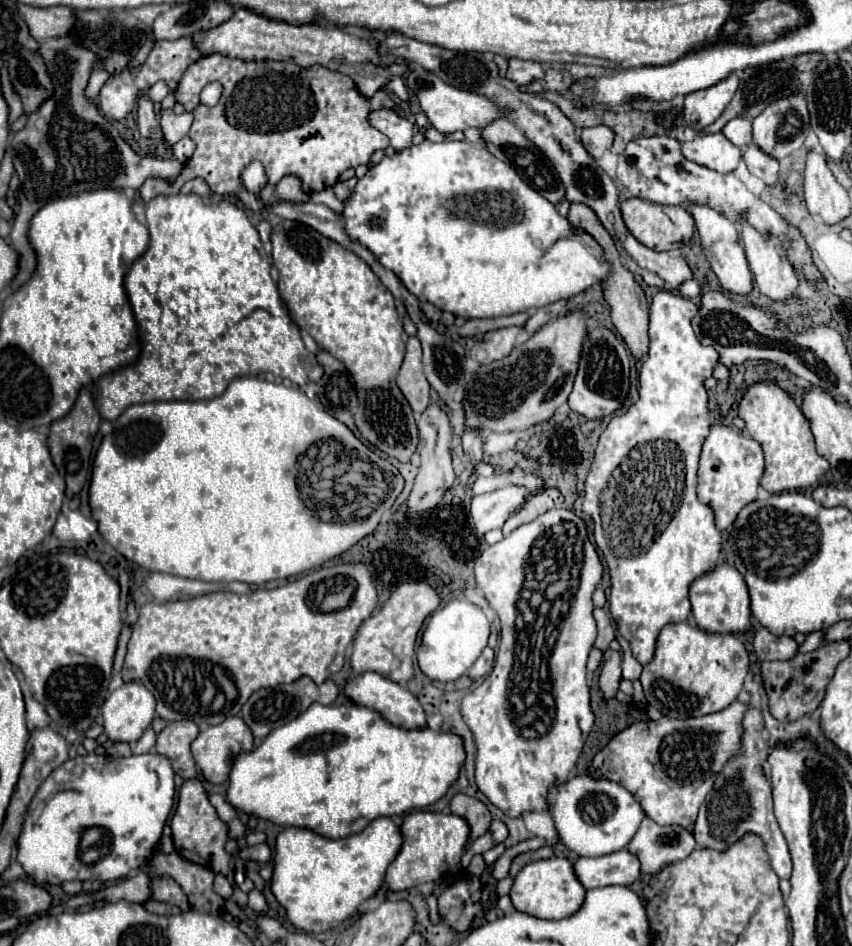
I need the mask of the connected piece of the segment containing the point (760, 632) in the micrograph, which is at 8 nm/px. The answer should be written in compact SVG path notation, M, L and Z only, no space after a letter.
M757 629L753 639L753 649L761 661L787 661L797 655L799 645L793 637L777 637L767 629Z

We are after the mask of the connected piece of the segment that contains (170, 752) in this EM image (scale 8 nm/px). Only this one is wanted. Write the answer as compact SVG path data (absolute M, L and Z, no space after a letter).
M181 721L181 723L167 723L167 727L157 737L157 753L165 755L173 771L179 773L183 779L197 777L197 767L191 755L191 741L199 735L199 729L193 721Z

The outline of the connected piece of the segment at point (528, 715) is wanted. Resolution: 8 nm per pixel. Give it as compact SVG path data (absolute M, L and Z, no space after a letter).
M551 509L535 521L517 527L503 541L487 547L475 561L475 581L499 615L501 641L493 671L475 691L463 697L461 715L477 745L477 787L509 817L521 817L523 811L545 811L549 785L557 781L563 783L581 755L583 739L577 709L581 709L581 705L589 707L585 665L597 637L591 595L599 585L601 575L603 565L597 549L587 537L585 523L567 509Z

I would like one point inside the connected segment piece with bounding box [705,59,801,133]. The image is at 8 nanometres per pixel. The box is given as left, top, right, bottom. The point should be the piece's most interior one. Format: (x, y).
(760, 86)

